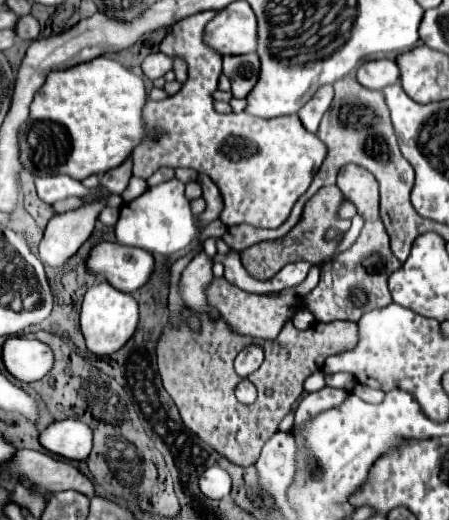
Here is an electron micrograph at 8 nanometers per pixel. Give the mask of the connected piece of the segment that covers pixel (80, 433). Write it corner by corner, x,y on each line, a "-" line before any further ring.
65,419
65,421
55,421
45,431
41,431
39,443
49,453
73,461
83,461
91,453
93,433
85,423
77,419

